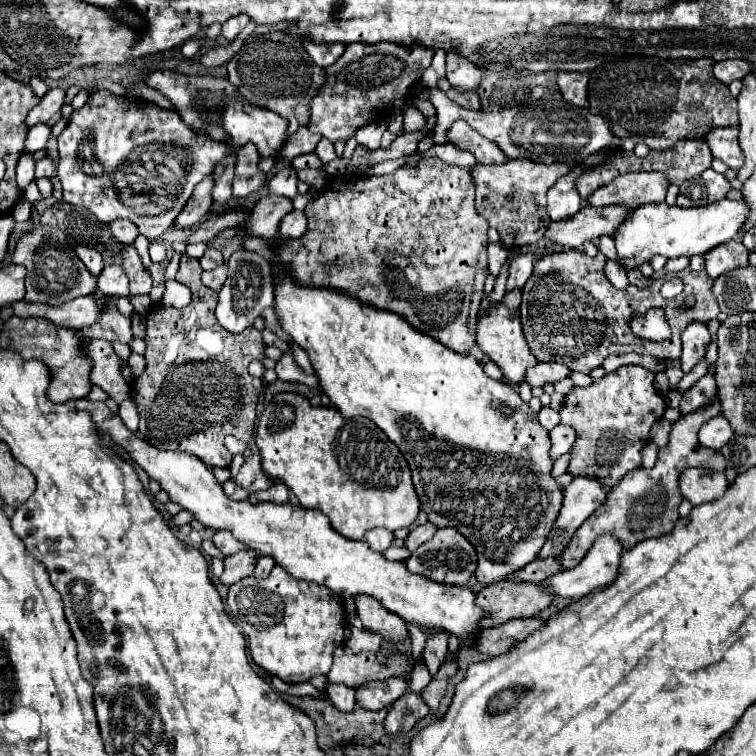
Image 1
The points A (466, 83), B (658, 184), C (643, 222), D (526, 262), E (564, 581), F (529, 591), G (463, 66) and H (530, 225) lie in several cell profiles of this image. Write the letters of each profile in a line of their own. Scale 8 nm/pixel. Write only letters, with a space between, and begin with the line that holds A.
A G
B
C
D
E
F
H

